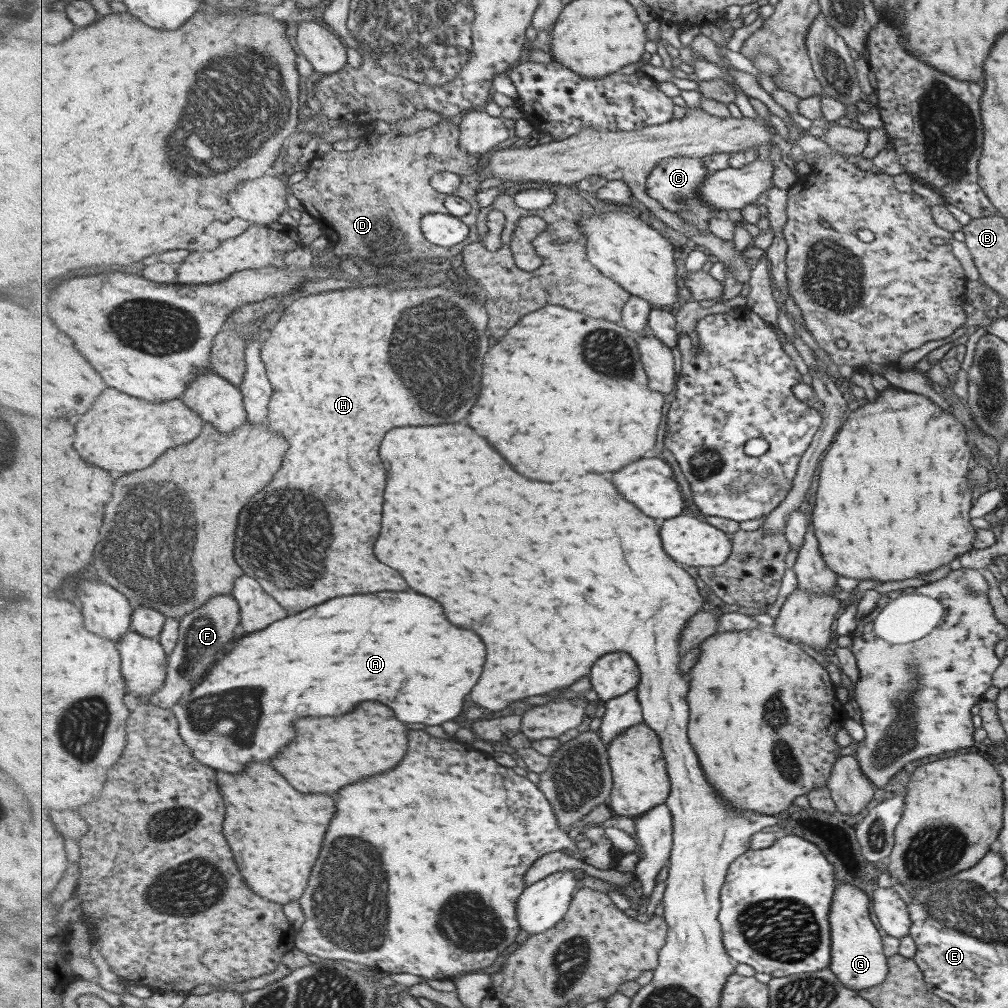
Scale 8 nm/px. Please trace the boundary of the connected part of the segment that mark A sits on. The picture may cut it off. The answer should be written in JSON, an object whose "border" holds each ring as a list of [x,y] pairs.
{"border":[[[383,592],[383,594],[341,596],[341,598],[331,598],[331,602],[325,602],[323,606],[317,606],[317,608],[313,606],[311,610],[305,610],[301,614],[287,616],[287,618],[283,618],[283,620],[267,626],[265,630],[247,634],[245,638],[235,636],[231,640],[227,651],[219,660],[217,660],[217,657],[215,658],[215,664],[209,666],[209,671],[204,678],[191,693],[179,700],[174,706],[173,711],[179,719],[180,734],[183,736],[183,740],[194,751],[195,758],[199,762],[203,762],[205,766],[211,766],[211,768],[218,772],[241,774],[241,772],[245,772],[247,764],[251,764],[251,762],[271,762],[271,760],[275,760],[281,754],[281,750],[287,744],[295,742],[295,738],[297,738],[295,720],[307,718],[307,716],[313,716],[313,718],[321,718],[321,716],[343,716],[343,714],[353,712],[361,702],[367,702],[367,700],[379,700],[379,702],[391,706],[395,710],[397,718],[403,720],[403,722],[407,722],[407,724],[419,722],[419,724],[439,726],[439,724],[443,724],[447,720],[453,720],[453,718],[457,718],[463,712],[465,696],[473,690],[473,686],[479,682],[479,678],[481,678],[481,674],[485,670],[485,654],[487,652],[485,652],[483,640],[475,632],[463,630],[463,628],[457,628],[455,624],[451,624],[447,620],[447,616],[445,616],[443,606],[437,600],[429,598],[429,596],[421,596],[421,594],[415,594],[415,592]]]}

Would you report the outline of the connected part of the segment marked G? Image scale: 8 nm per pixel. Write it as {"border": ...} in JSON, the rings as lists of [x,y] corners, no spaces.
{"border":[[[834,880],[834,892],[829,904],[827,921],[830,927],[830,960],[827,968],[838,976],[839,982],[858,991],[879,986],[888,972],[886,956],[881,946],[881,936],[869,919],[869,898],[857,886]]]}

